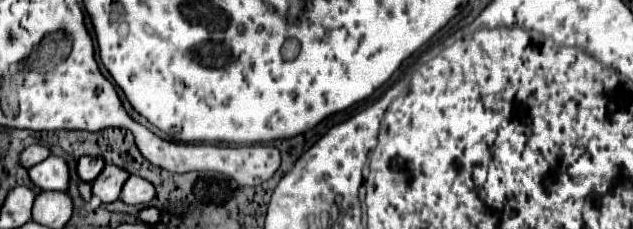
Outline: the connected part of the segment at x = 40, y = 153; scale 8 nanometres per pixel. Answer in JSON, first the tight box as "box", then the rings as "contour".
{"box":[20,144,50,168],"contour":[[[34,144],[34,146],[28,146],[28,148],[22,152],[20,162],[22,162],[24,168],[32,168],[32,166],[36,166],[38,162],[46,160],[48,156],[50,156],[50,148],[40,146],[40,144]]]}

